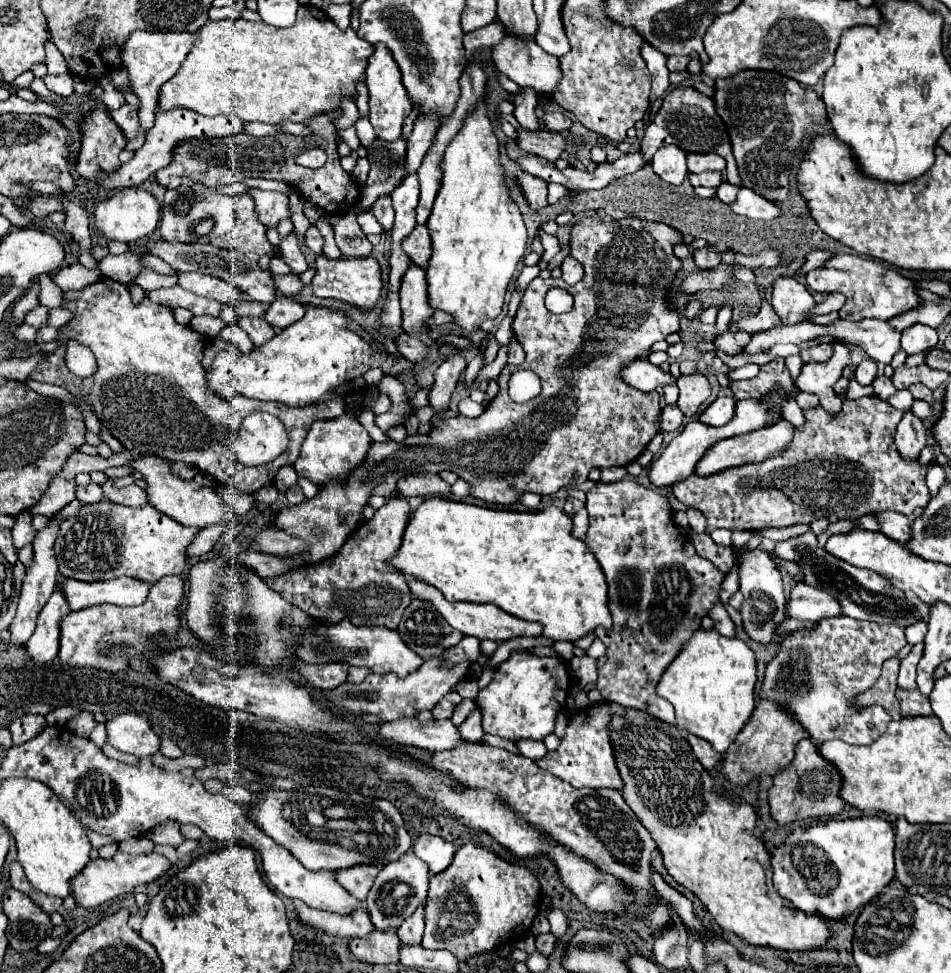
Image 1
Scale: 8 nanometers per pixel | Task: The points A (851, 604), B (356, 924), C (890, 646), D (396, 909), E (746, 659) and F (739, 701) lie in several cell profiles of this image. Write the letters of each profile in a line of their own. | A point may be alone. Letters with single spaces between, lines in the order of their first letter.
A
B
C
D
E F

